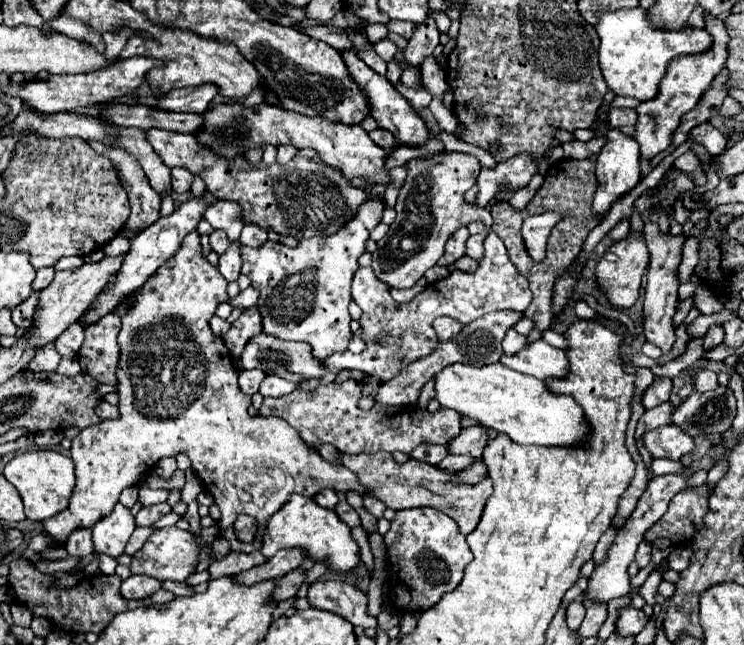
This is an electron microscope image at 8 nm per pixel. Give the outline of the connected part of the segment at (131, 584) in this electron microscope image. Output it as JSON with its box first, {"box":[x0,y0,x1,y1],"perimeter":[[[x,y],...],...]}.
{"box":[122,575,160,599],"perimeter":[[[130,575],[126,581],[122,581],[122,597],[124,599],[146,599],[152,593],[160,589],[160,581],[148,577],[148,575]]]}

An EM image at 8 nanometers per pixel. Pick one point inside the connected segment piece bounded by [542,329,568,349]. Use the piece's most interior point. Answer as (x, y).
(556, 339)

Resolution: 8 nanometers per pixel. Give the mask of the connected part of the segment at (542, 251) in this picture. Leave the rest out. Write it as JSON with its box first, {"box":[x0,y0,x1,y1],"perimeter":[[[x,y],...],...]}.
{"box":[522,211,560,263],"perimeter":[[[546,211],[542,215],[534,215],[534,217],[528,217],[524,223],[522,223],[522,237],[524,237],[524,245],[526,245],[526,251],[530,255],[532,261],[540,263],[544,261],[546,257],[546,241],[550,237],[550,231],[552,227],[560,221],[560,213],[556,211]]]}

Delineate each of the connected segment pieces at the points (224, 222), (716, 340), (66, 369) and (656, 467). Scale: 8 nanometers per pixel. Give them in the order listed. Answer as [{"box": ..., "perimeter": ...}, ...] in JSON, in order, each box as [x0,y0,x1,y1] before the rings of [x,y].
[{"box":[204,201,244,243],"perimeter":[[[216,201],[204,211],[204,219],[214,227],[226,231],[230,243],[236,243],[244,225],[240,225],[240,205],[232,201]]]},{"box":[703,324,724,350],"perimeter":[[[713,324],[709,327],[703,343],[704,350],[710,350],[718,346],[724,340],[724,329],[720,324]]]},{"box":[56,357,82,377],"perimeter":[[[62,357],[62,361],[60,361],[56,371],[62,373],[62,375],[70,375],[72,377],[72,375],[78,375],[82,369],[80,369],[80,363],[78,363],[76,357]]]},{"box":[652,459,682,475],"perimeter":[[[654,459],[652,471],[654,471],[654,475],[678,475],[678,473],[682,473],[682,463],[670,461],[670,459]]]}]

